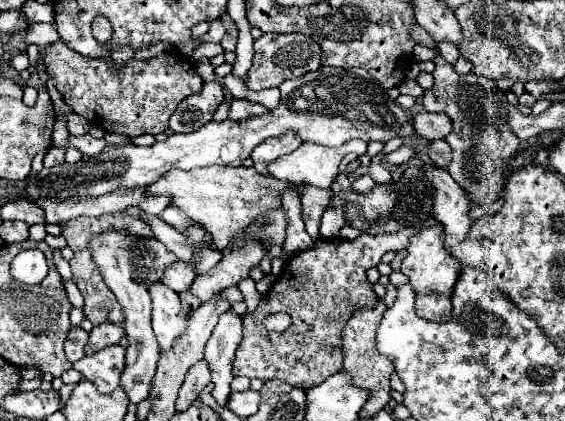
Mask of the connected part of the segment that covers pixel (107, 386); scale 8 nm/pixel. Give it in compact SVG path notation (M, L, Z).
M115 344L107 346L95 356L85 356L73 364L85 380L93 382L101 394L109 394L119 386L119 378L125 370L125 348Z

